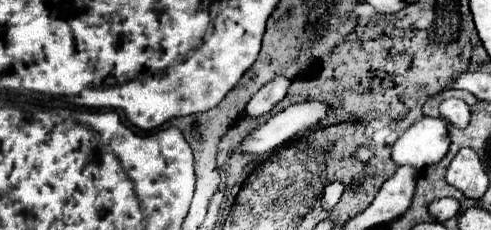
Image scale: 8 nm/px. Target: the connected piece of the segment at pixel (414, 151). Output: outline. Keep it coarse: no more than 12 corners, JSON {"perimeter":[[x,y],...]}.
{"perimeter":[[424,116],[392,146],[392,160],[418,170],[450,148],[440,118]]}

